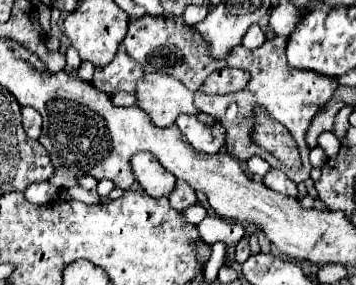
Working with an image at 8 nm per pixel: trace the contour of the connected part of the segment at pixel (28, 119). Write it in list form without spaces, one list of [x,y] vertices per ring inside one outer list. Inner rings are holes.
[[[23,108],[21,114],[23,114],[23,128],[25,128],[27,136],[37,140],[39,132],[41,132],[41,116],[39,116],[39,112],[33,110],[33,108]]]

